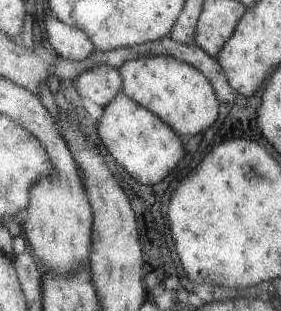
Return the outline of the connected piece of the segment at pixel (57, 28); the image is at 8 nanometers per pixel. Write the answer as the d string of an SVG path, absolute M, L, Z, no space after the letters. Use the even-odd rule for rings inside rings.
M58 16L48 17L48 35L58 56L72 61L84 61L96 53L97 47L89 33L68 25Z

